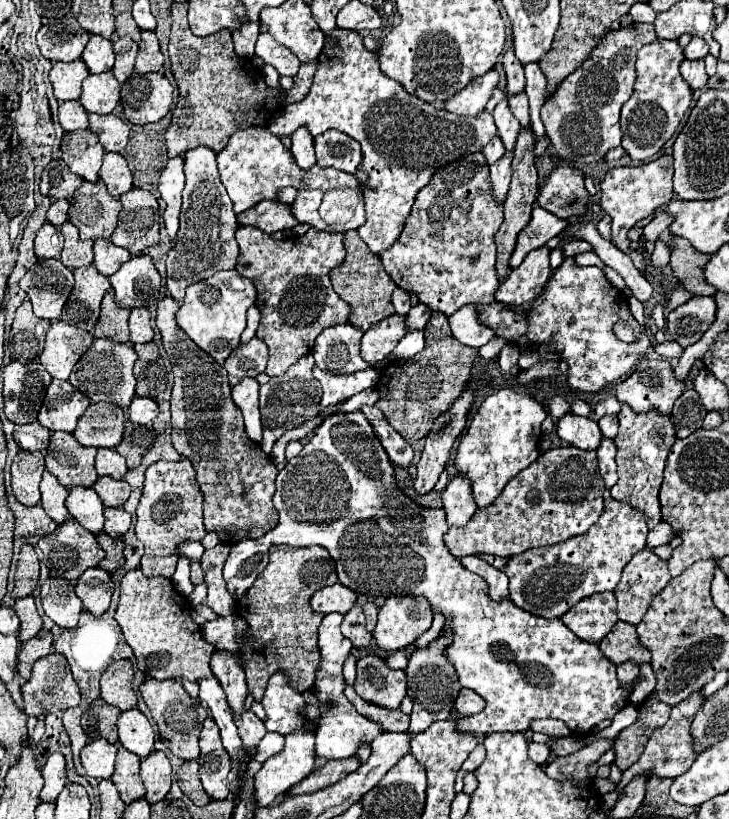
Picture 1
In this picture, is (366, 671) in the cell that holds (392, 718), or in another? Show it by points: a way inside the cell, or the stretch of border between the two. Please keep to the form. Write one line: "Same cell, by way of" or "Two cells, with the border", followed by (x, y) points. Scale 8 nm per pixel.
Two cells, with the border (354, 685), (357, 695), (359, 695), (359, 697), (363, 698), (365, 701), (370, 701), (372, 704), (380, 705), (381, 707), (387, 709), (399, 708)

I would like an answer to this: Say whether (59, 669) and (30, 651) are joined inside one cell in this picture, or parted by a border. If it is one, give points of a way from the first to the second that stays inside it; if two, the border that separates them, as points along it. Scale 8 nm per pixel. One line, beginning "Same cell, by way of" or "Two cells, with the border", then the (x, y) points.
Two cells, with the border (24, 682), (27, 682), (29, 680), (35, 661), (38, 661), (39, 659), (42, 659), (44, 656), (50, 655), (54, 652)

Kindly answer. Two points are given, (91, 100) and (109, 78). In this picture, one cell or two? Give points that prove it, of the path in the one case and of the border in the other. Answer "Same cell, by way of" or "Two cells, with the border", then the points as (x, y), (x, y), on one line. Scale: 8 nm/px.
Same cell, by way of (102, 87)

